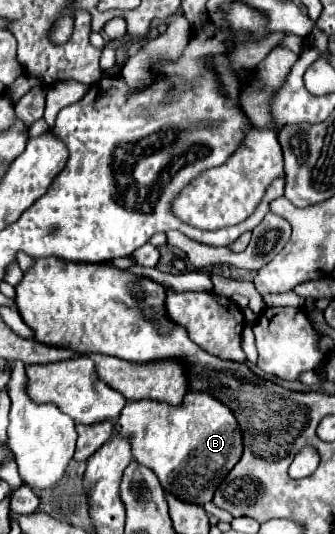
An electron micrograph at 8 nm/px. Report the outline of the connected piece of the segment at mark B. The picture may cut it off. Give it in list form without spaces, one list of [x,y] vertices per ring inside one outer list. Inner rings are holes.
[[[190,391],[180,405],[130,401],[116,421],[116,433],[130,437],[134,459],[158,475],[164,491],[188,503],[212,501],[216,487],[242,457],[242,429],[234,413],[202,391]]]

